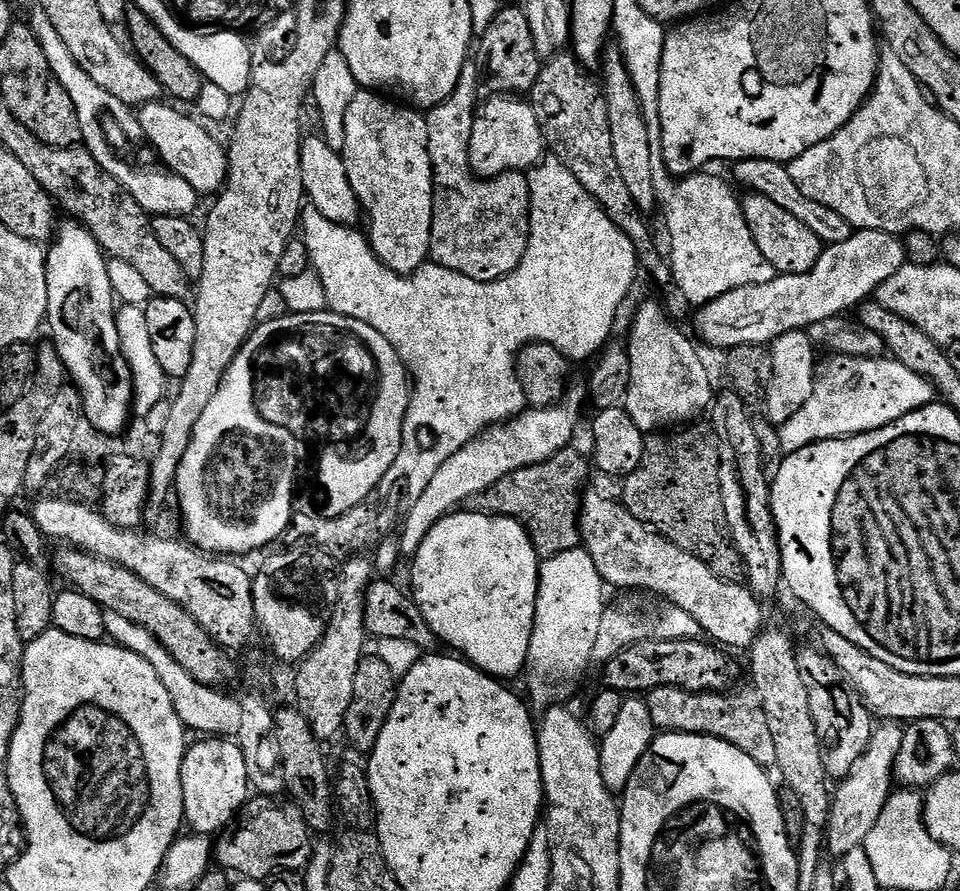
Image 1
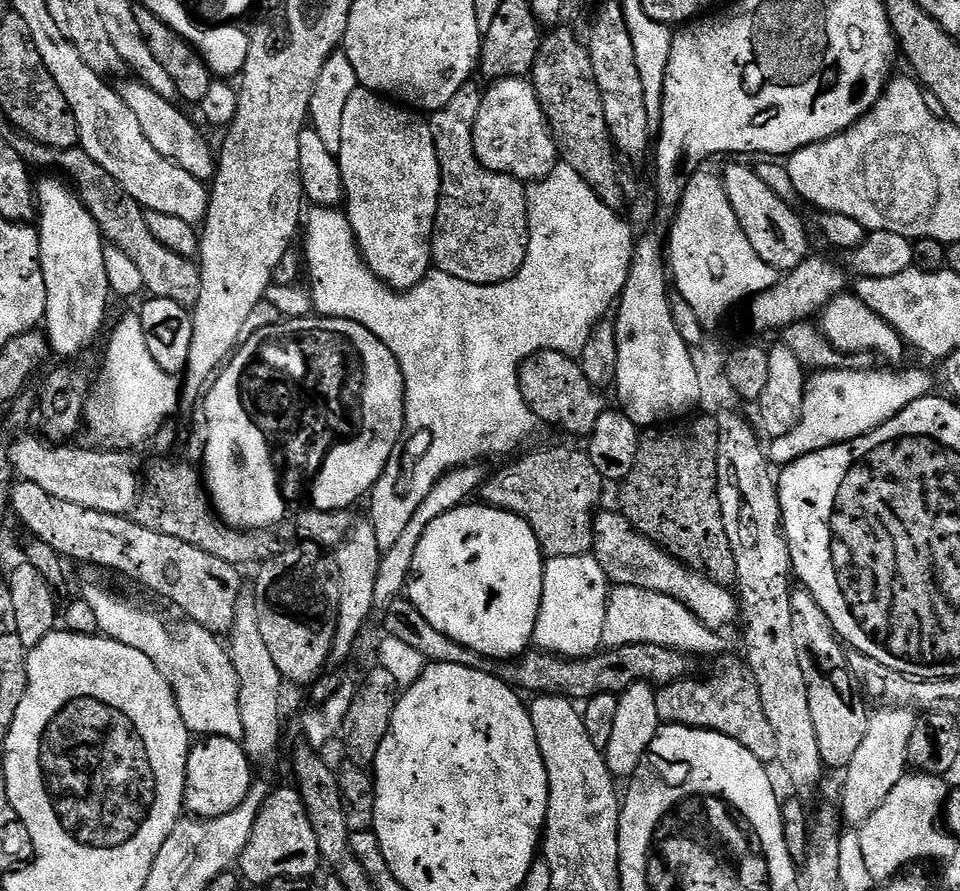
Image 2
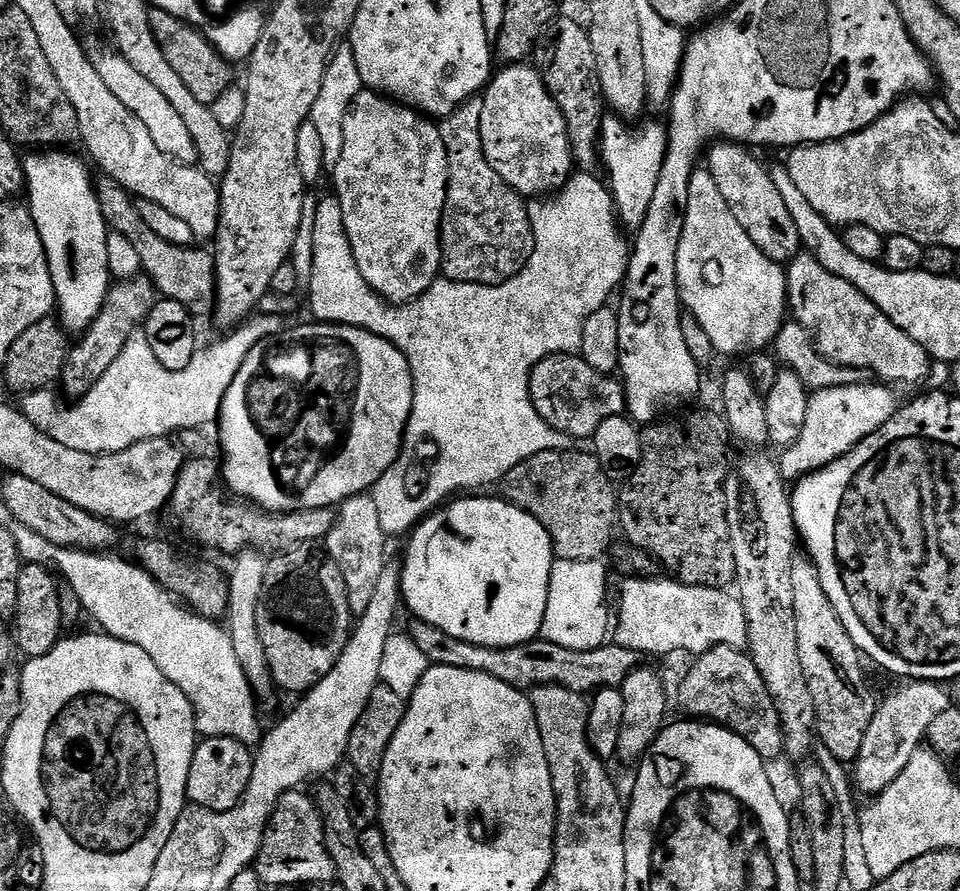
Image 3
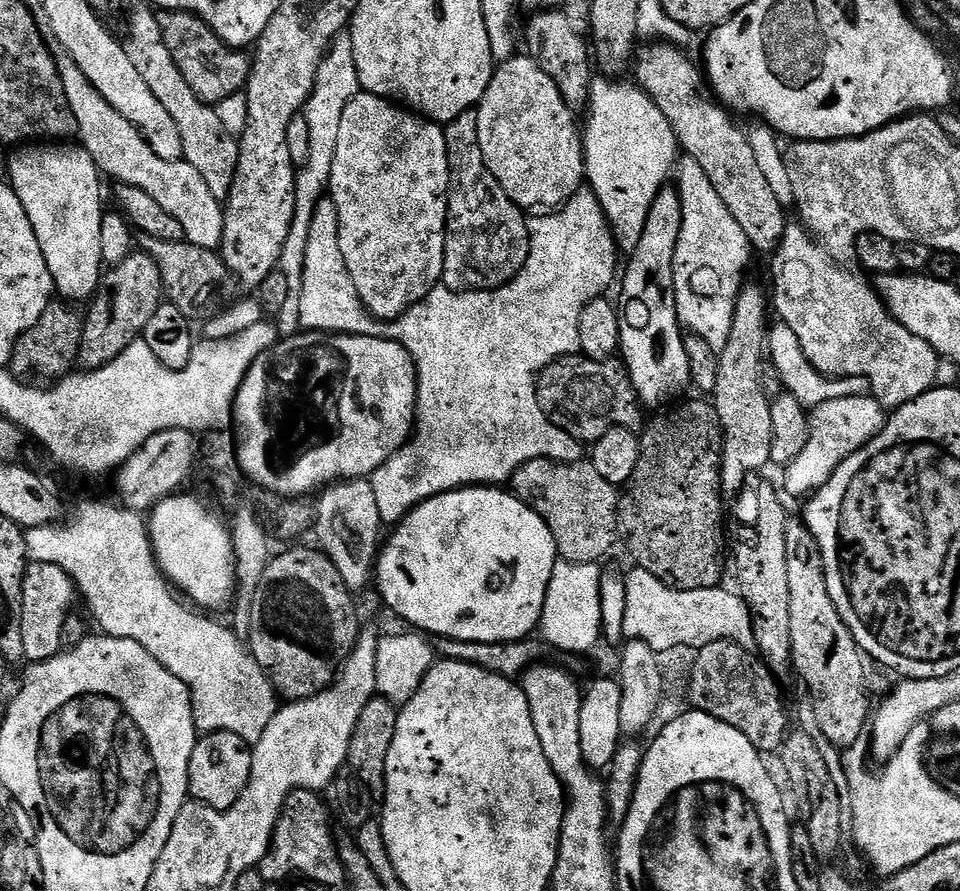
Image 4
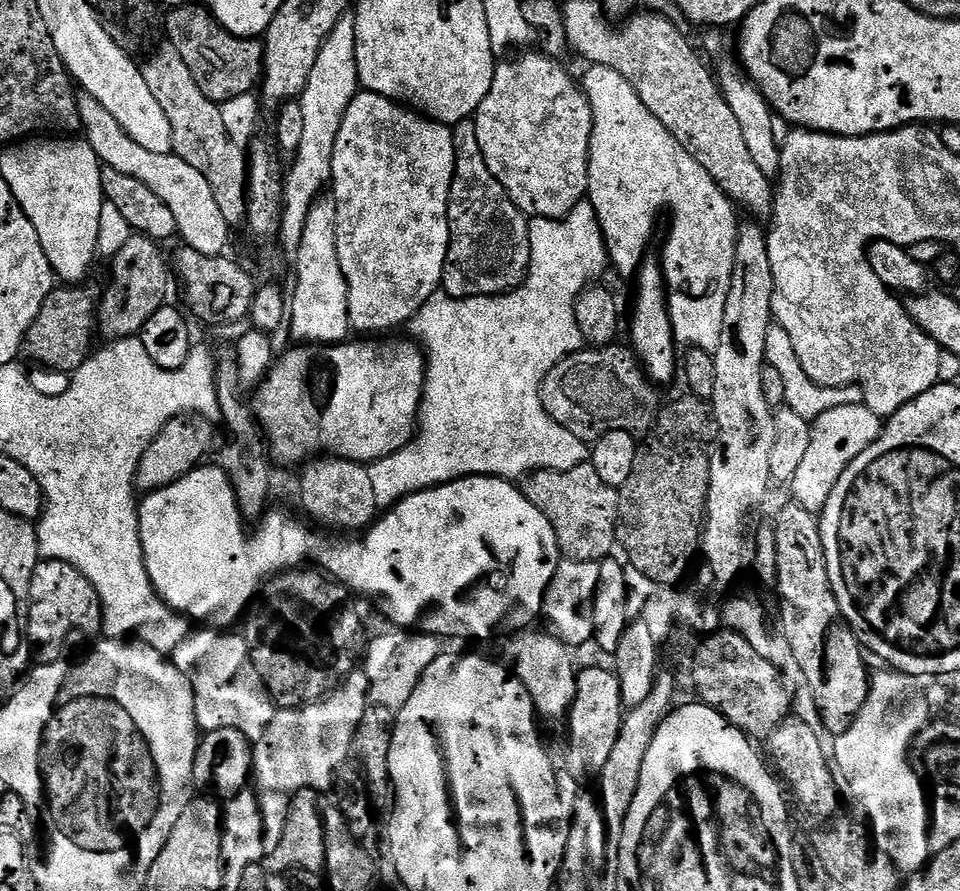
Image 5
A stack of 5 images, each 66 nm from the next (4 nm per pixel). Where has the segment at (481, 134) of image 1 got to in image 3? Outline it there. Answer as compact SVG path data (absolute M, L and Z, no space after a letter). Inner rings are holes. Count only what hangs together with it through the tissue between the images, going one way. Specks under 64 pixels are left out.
M531 63L510 64L501 67L501 69L501 72L499 69L489 80L487 88L482 93L482 130L480 133L482 134L482 150L486 154L486 162L490 162L490 166L494 166L494 170L498 174L498 178L502 178L502 182L506 182L515 192L520 193L525 198L539 197L541 195L540 188L545 188L543 191L548 194L559 192L574 171L571 146L567 138L567 126L564 125L562 114L556 103L552 101L551 94L546 90L544 79L540 77L540 73L536 71Z

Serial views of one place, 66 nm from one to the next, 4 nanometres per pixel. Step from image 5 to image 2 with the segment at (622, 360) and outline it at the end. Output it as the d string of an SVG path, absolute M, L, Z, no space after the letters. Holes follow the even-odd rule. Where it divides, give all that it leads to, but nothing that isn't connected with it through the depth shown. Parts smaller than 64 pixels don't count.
M538 352L520 366L520 389L529 410L541 425L553 424L564 432L591 437L598 418L606 411L599 391L586 378L583 363L561 352Z

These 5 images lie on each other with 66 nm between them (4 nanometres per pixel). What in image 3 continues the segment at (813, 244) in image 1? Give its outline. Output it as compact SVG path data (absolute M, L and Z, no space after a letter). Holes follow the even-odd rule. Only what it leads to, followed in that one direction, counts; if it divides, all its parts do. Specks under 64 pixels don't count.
M716 142L707 149L706 170L714 178L714 186L722 198L726 198L726 206L730 206L730 214L738 218L738 226L750 234L750 242L766 254L774 263L787 265L787 260L802 245L798 238L798 226L794 226L794 218L790 218L790 210L786 210L786 202L782 202L782 194L778 194L772 181L772 173L767 167L763 168L745 145L735 142Z

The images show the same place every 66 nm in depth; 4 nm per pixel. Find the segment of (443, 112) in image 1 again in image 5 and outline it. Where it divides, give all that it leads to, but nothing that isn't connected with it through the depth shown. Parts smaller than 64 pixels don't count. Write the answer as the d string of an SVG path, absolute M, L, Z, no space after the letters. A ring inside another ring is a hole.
M472 120L452 128L456 161L448 199L450 242L444 263L443 291L461 300L471 296L494 296L519 287L530 266L529 217L502 190L498 178L490 174L486 158L478 146Z

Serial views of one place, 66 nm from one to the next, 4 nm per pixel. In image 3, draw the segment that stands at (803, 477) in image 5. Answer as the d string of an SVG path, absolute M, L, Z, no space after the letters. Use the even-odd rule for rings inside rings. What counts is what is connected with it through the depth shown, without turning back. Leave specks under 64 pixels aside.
M877 382L872 385L840 385L820 391L813 391L808 398L806 410L806 426L798 438L789 448L783 449L778 456L778 467L782 478L786 482L801 480L803 476L809 476L811 472L832 464L838 458L845 456L850 449L858 446L867 436L874 434L885 422L898 411L895 391L889 390L883 383Z

